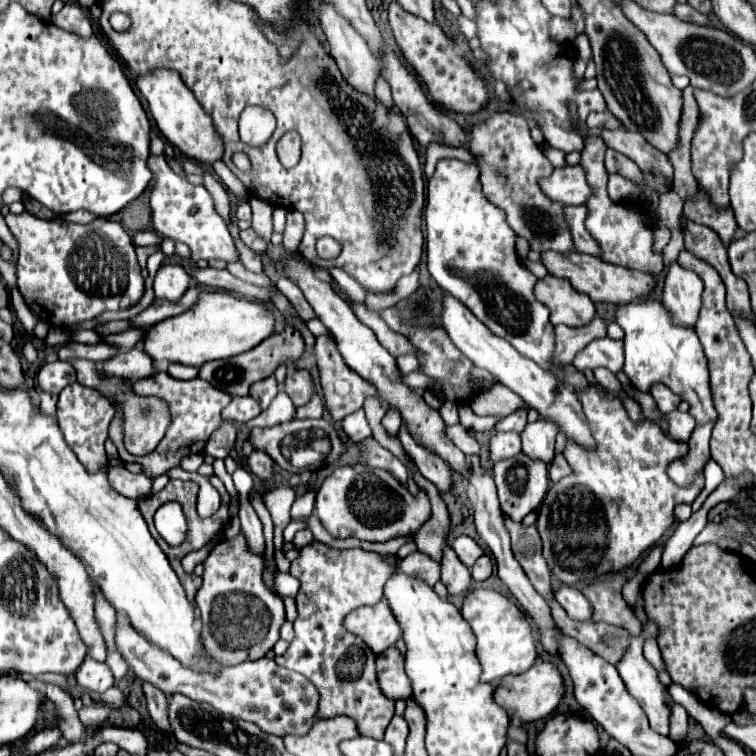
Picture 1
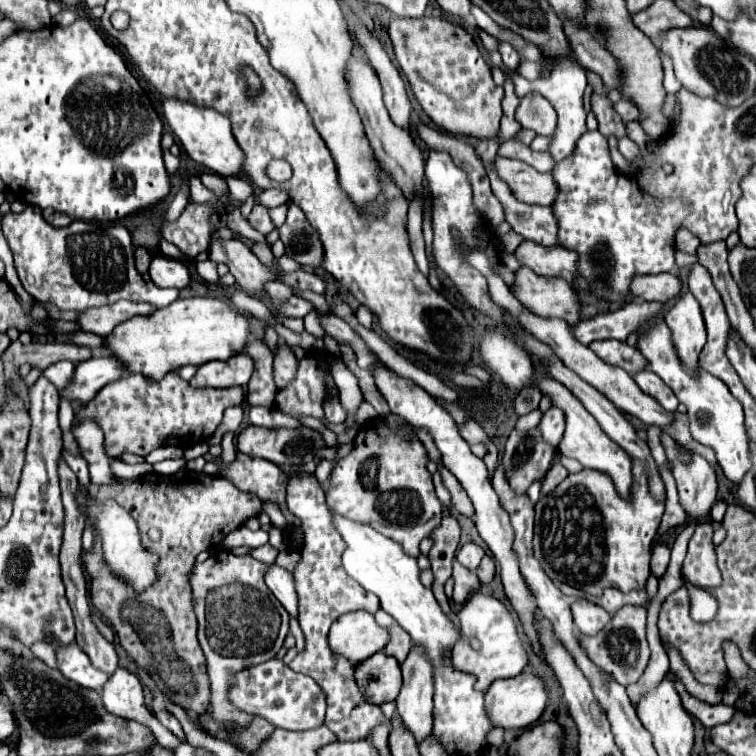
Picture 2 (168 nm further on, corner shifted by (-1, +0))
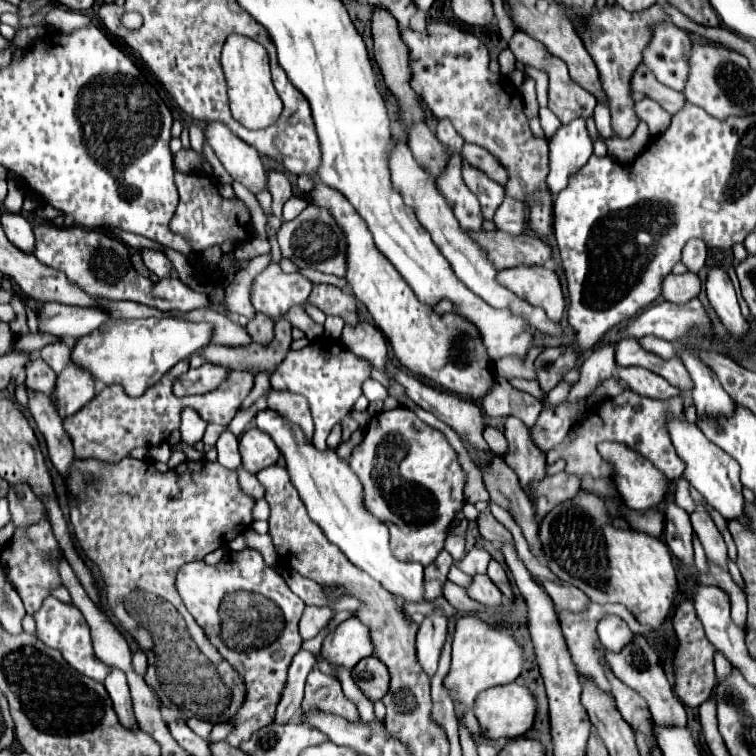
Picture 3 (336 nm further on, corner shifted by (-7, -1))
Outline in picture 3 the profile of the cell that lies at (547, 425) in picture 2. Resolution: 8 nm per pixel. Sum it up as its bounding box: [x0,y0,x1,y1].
[569,344,617,402]

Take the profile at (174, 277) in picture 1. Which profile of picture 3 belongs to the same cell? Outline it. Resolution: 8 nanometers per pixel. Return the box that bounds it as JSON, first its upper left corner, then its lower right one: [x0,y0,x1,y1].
[141,248,173,278]

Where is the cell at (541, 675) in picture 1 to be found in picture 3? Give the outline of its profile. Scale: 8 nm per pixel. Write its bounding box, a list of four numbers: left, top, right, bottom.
[473,682,537,740]

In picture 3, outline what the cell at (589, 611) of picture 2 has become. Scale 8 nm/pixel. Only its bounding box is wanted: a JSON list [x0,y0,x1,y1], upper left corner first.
[597,616,635,652]

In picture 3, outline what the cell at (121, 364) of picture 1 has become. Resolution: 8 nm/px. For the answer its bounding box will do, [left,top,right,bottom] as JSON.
[55,364,95,418]

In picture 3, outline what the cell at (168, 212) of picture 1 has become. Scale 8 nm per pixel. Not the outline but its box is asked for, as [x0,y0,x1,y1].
[253,262,311,320]

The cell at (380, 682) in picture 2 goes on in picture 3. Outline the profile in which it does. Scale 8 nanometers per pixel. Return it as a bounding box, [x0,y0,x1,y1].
[351,656,389,702]

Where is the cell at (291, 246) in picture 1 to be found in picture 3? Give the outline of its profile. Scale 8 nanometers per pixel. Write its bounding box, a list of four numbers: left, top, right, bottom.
[277,204,347,276]

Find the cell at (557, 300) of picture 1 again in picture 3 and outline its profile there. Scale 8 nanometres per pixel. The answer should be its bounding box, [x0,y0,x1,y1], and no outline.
[499,266,565,322]

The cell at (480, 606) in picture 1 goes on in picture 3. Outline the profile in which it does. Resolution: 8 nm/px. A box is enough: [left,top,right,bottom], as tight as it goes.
[443,614,523,708]

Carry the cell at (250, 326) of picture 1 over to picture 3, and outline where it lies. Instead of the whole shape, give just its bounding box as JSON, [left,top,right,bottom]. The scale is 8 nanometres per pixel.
[71,318,211,396]

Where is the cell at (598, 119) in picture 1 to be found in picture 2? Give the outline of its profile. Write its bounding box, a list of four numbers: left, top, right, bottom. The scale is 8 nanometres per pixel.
[613,99,639,123]

